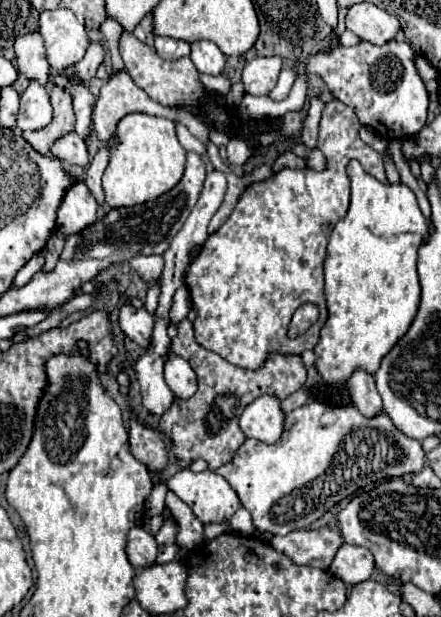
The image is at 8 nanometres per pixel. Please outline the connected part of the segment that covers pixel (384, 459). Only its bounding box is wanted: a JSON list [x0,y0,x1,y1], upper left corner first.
[216,399,424,535]

